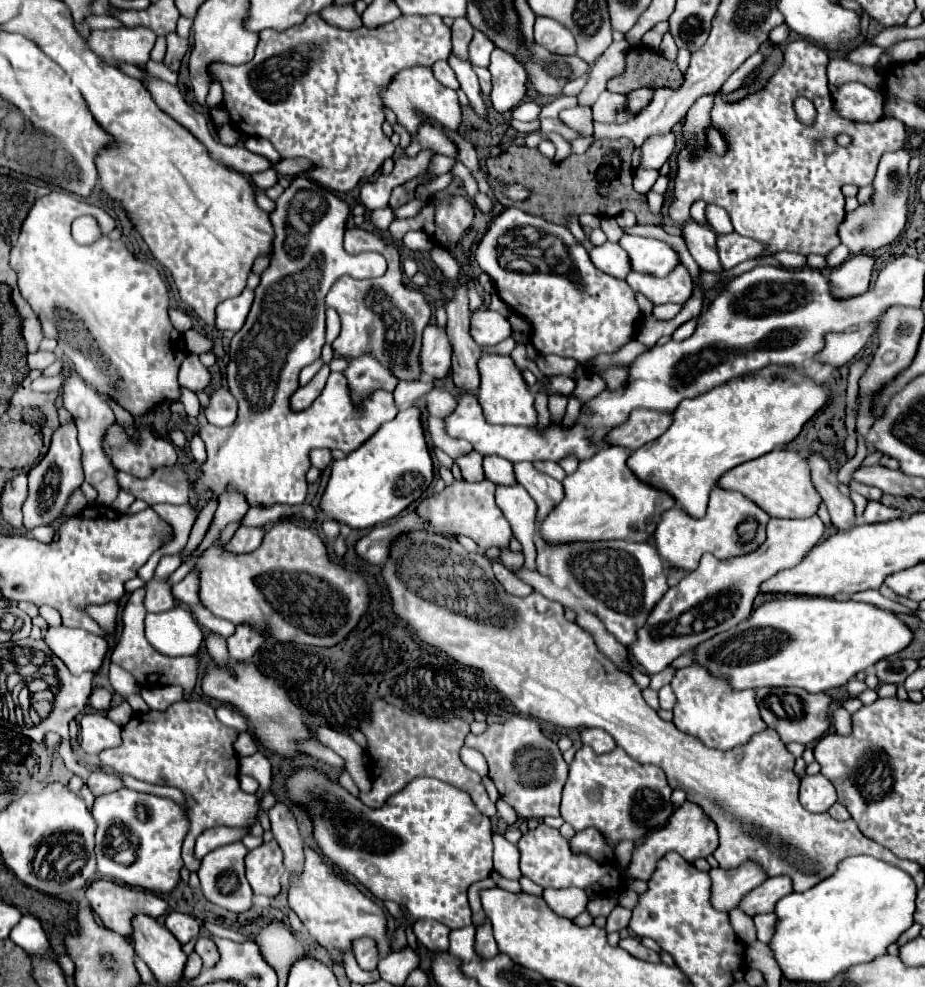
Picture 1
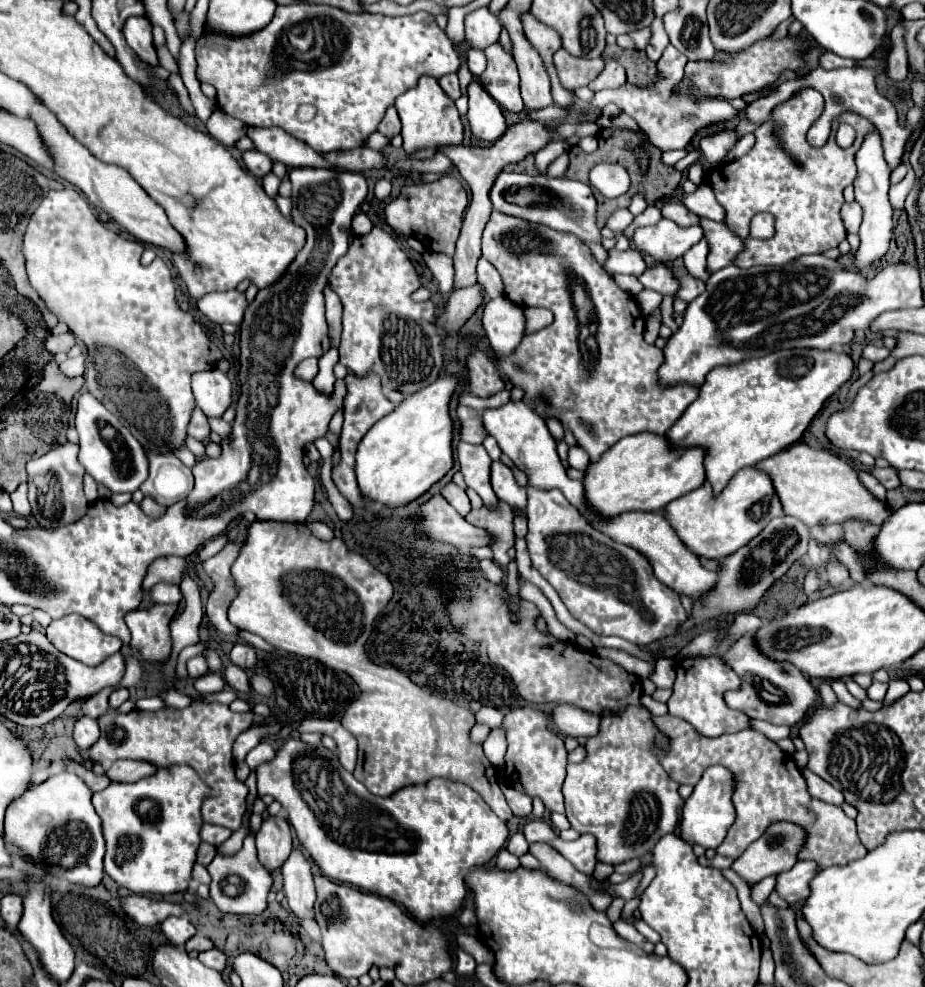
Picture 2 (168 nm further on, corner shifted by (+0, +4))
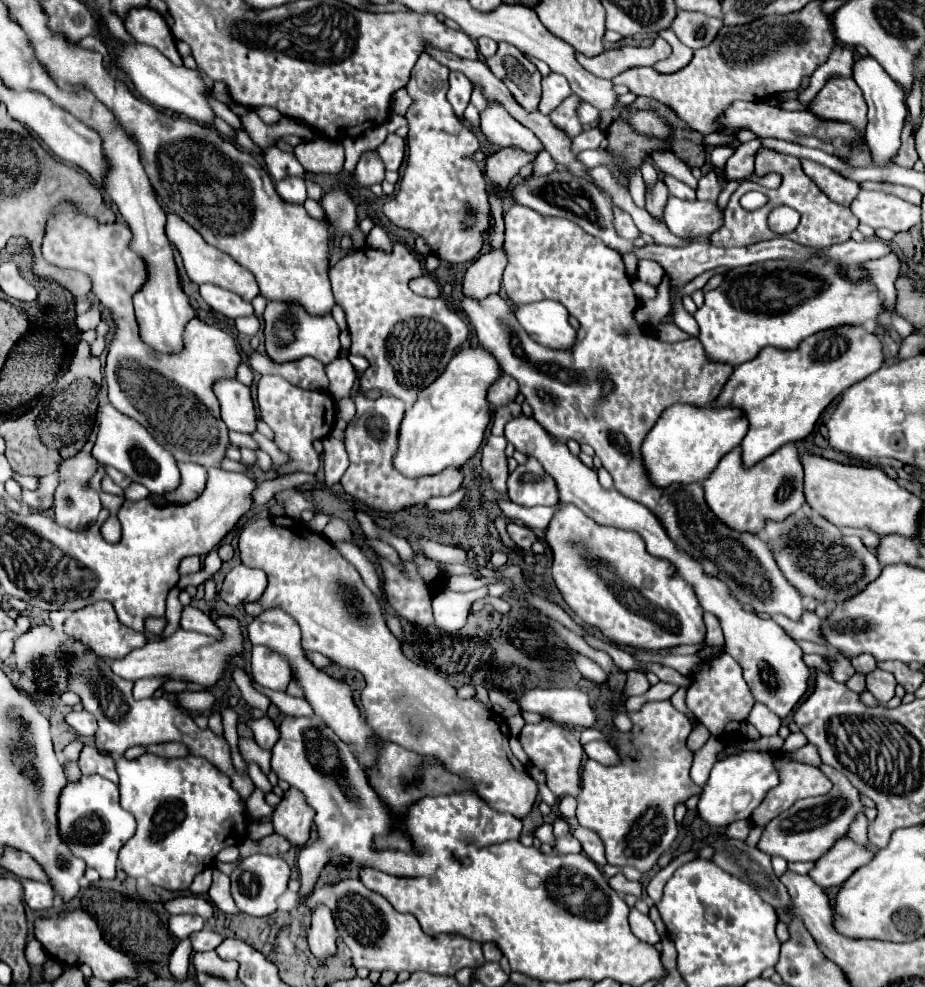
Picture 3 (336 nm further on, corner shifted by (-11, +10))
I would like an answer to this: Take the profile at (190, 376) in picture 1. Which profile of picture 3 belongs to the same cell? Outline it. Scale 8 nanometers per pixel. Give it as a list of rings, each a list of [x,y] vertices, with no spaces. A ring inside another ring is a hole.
[[[218,380],[214,392],[220,400],[222,420],[234,432],[254,434],[256,432],[256,412],[250,398],[250,388],[238,380]]]

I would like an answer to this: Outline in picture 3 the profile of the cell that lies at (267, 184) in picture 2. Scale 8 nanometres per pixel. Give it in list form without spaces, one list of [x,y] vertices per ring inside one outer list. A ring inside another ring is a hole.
[[[284,178],[276,182],[276,192],[284,202],[292,204],[304,204],[306,202],[306,184],[302,178]]]

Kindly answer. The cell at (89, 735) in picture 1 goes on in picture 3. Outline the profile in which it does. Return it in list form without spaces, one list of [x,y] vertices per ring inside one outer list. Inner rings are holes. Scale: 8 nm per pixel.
[[[72,710],[72,712],[66,714],[64,720],[80,736],[94,736],[94,732],[96,732],[96,718],[90,712],[86,712],[86,710],[80,710],[80,712]]]

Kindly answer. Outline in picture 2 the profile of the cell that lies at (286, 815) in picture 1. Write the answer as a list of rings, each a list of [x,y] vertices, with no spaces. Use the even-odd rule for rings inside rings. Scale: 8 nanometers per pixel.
[[[293,848],[285,864],[281,866],[283,872],[283,892],[287,894],[287,902],[291,912],[299,918],[313,918],[313,902],[315,902],[315,886],[311,876],[311,862],[307,856]]]

